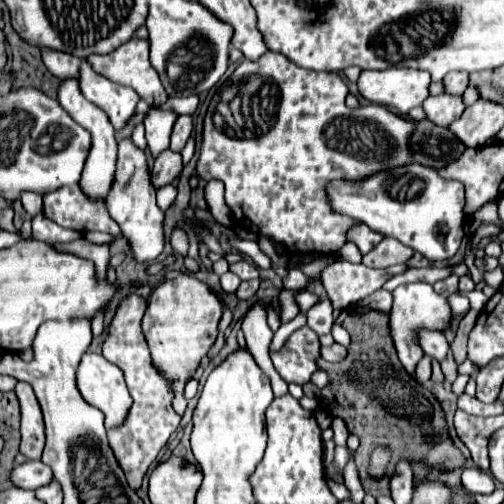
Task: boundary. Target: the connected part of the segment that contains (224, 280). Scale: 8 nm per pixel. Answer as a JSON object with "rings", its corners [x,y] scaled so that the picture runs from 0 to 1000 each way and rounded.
{"rings":[[[462,542],[438,546],[438,573],[446,581],[466,581],[470,569],[474,569],[474,562],[478,562],[478,554],[470,554],[470,546],[462,546]]]}

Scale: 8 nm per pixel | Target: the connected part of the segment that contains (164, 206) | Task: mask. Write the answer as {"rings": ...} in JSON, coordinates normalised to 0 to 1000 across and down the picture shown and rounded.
{"rings":[[[323,367],[315,375],[315,415],[331,419],[343,407],[347,391],[351,391],[351,375],[343,367]]]}

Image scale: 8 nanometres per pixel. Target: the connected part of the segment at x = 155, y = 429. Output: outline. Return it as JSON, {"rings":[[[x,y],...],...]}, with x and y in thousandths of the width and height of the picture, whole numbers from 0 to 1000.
{"rings":[[[256,585],[232,613],[220,653],[216,653],[216,669],[204,685],[204,708],[212,716],[228,720],[248,740],[248,756],[252,756],[256,780],[264,788],[264,808],[256,815],[256,831],[240,847],[212,855],[212,871],[228,899],[228,911],[232,911],[236,927],[244,931],[256,966],[264,966],[264,970],[280,966],[280,954],[284,954],[296,923],[308,915],[308,907],[315,903],[315,895],[335,875],[339,859],[355,847],[355,835],[359,835],[359,827],[343,815],[343,804],[339,804],[339,796],[347,788],[343,768],[335,764],[331,752],[319,748],[312,728],[304,728],[296,685],[280,657],[280,633],[284,633],[288,613],[292,613],[288,593],[280,593],[272,585]]]}

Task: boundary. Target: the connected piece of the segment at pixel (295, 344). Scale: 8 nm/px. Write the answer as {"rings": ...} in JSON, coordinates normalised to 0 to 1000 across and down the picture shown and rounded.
{"rings":[[[601,649],[585,657],[554,696],[538,696],[534,704],[550,740],[569,760],[605,764],[617,756],[617,744],[633,736],[633,669],[613,649]]]}

